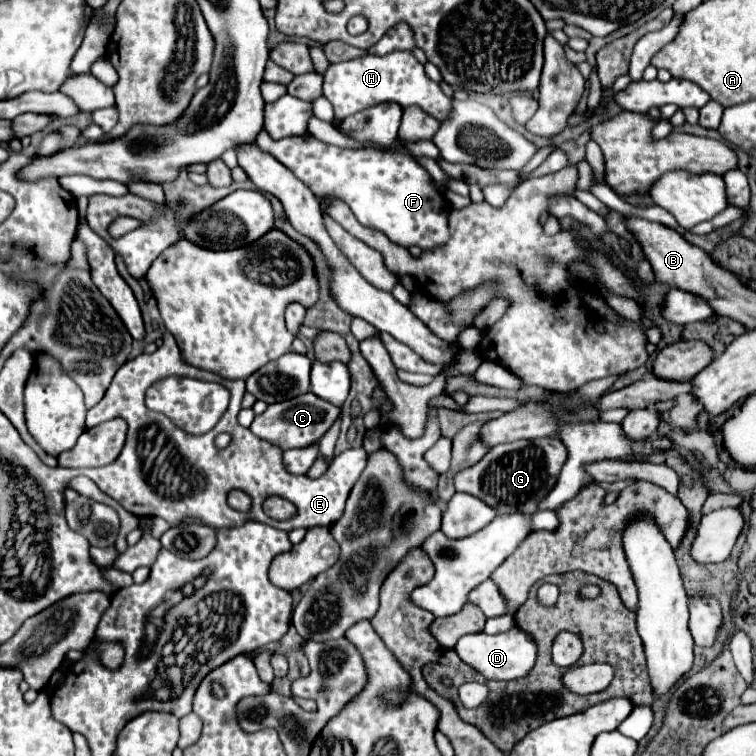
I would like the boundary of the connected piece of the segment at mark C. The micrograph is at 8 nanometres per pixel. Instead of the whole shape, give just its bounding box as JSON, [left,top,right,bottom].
[251,392,341,450]

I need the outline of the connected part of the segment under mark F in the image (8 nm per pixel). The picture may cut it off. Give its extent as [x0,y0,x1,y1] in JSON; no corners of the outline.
[257,130,451,250]

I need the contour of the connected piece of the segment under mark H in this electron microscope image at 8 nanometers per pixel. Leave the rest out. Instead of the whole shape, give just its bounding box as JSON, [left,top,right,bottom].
[323,52,451,120]

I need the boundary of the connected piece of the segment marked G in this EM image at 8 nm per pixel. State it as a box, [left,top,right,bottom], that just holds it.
[455,438,567,514]

